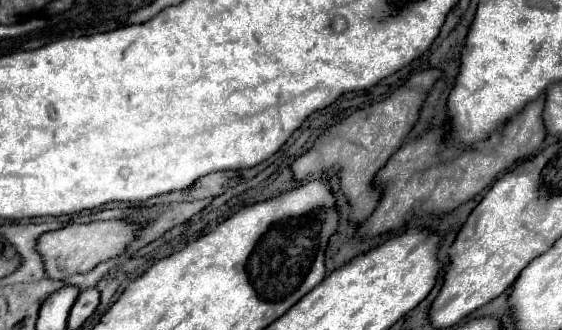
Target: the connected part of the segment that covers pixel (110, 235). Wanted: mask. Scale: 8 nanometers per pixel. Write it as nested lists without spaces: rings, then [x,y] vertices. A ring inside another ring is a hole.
[[[108,220],[108,222],[90,222],[90,224],[70,224],[66,228],[46,232],[38,238],[36,250],[44,260],[44,270],[52,280],[64,280],[76,272],[88,272],[96,264],[114,258],[124,250],[124,246],[134,238],[136,228],[130,222]]]

